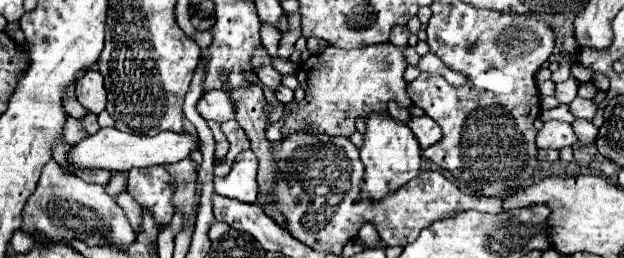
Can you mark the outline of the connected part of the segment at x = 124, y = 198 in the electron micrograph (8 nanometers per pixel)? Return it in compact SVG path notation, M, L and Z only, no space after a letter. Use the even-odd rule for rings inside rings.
M127 192L119 194L117 203L123 210L125 210L127 220L131 222L131 228L135 230L135 234L141 234L141 218L143 218L143 210L141 210L141 206L139 206Z

